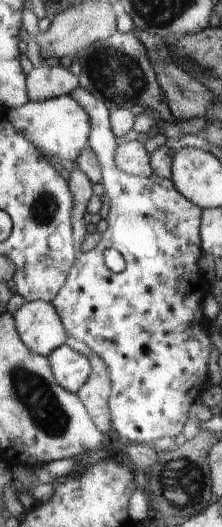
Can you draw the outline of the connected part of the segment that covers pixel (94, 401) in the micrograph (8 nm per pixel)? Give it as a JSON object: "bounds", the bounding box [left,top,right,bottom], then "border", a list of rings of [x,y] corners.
{"bounds":[77,353,112,435],"border":[[[90,353],[87,359],[91,363],[91,376],[86,386],[77,392],[80,400],[86,405],[91,414],[91,420],[106,435],[112,433],[110,398],[111,373],[103,357]]]}

